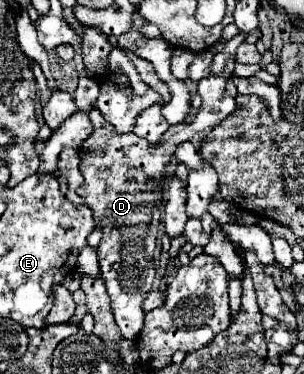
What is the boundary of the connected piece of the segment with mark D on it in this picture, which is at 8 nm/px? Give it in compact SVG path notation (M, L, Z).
M222 73L220 77L218 75L210 75L210 77L206 77L206 79L202 79L200 83L198 83L198 93L202 95L202 107L200 107L200 111L198 111L198 115L194 117L194 121L192 123L182 123L182 125L176 125L176 127L169 127L168 131L166 131L166 141L164 143L158 143L158 145L150 145L146 139L142 139L142 137L138 137L138 135L134 135L134 133L128 133L128 135L120 135L120 133L116 133L116 129L110 125L110 123L106 123L106 119L102 117L102 113L98 113L98 109L92 109L90 111L90 121L92 121L92 133L90 133L90 137L82 143L82 147L78 149L80 151L80 173L84 175L84 183L78 187L78 195L82 195L84 199L86 199L86 205L92 209L92 213L94 213L94 219L96 219L96 223L100 223L102 225L102 241L100 241L100 245L98 245L98 257L100 257L100 271L102 271L102 279L104 279L104 283L106 283L106 289L108 289L108 295L110 295L110 305L112 305L112 313L114 313L114 317L116 317L116 323L118 323L118 327L120 327L120 331L122 331L122 337L124 339L136 339L136 335L142 331L142 325L144 325L144 313L142 313L142 303L144 303L144 299L148 297L148 293L150 293L150 289L152 289L152 281L154 281L154 263L148 263L148 259L146 257L152 257L152 255L148 255L152 249L152 245L156 243L156 237L158 237L158 225L160 225L160 219L162 219L162 213L160 213L160 207L162 207L162 201L164 201L164 187L162 187L162 181L164 181L164 177L166 177L166 165L170 163L170 159L172 159L172 155L174 155L174 151L176 151L176 147L180 145L180 143L184 143L184 141L191 141L193 136L198 133L210 131L212 127L216 127L220 121L224 121L228 115L232 115L234 113L234 109L236 109L236 101L234 101L234 97L230 97L228 93L226 93L226 79L228 79L228 75L226 73Z

